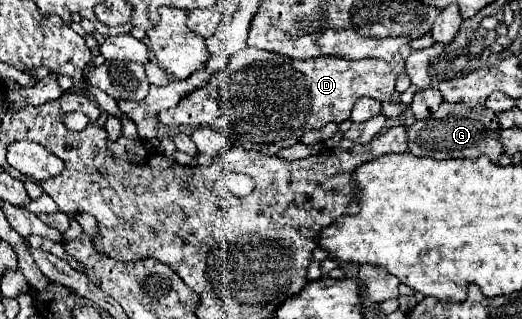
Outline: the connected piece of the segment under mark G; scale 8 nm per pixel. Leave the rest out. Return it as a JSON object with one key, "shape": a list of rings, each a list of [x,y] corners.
{"shape":[[[442,103],[440,109],[428,117],[418,119],[408,127],[408,149],[416,157],[434,157],[434,159],[452,159],[452,157],[468,157],[478,159],[480,155],[488,155],[496,161],[502,151],[500,143],[496,143],[496,135],[500,135],[500,125],[494,111],[488,107],[468,107],[464,103]]]}

